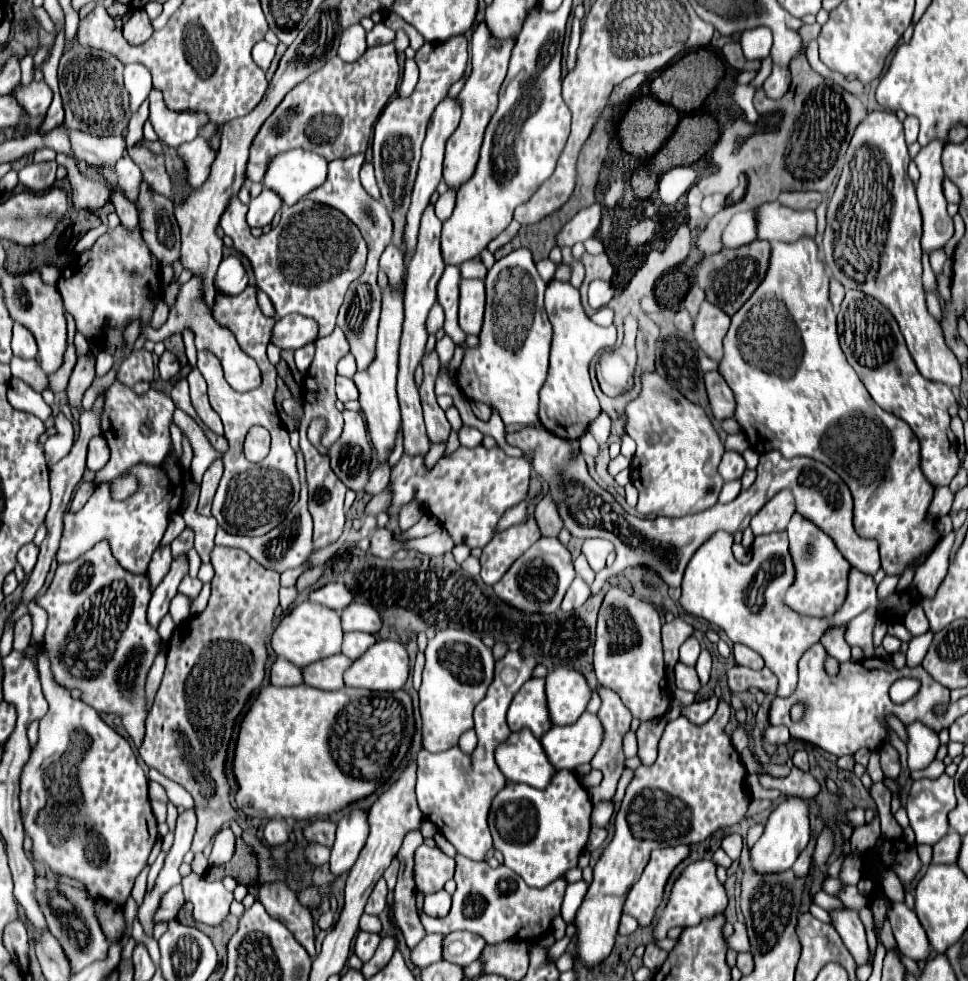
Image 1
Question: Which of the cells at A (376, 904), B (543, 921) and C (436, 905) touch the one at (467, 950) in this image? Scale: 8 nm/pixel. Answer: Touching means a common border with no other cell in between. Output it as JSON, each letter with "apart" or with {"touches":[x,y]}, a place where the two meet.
{"A":"apart","B":{"touches":[467,931]},"C":"apart"}

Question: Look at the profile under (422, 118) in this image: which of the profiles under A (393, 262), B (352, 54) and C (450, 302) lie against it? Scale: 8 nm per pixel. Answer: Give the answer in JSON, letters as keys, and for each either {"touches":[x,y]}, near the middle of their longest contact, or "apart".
{"A":{"touches":[397,248]},"B":"apart","C":"apart"}

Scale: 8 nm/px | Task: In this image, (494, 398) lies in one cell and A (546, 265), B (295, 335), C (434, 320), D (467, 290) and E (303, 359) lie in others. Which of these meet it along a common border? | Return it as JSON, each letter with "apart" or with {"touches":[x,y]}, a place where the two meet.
{"A":{"touches":[539,273]},"B":"apart","C":"apart","D":{"touches":[484,307]},"E":"apart"}

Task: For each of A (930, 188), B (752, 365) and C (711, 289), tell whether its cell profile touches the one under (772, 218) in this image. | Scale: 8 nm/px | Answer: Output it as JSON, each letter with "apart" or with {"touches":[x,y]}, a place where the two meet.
{"A":"apart","B":{"touches":[794,241]},"C":{"touches":[763,239]}}

